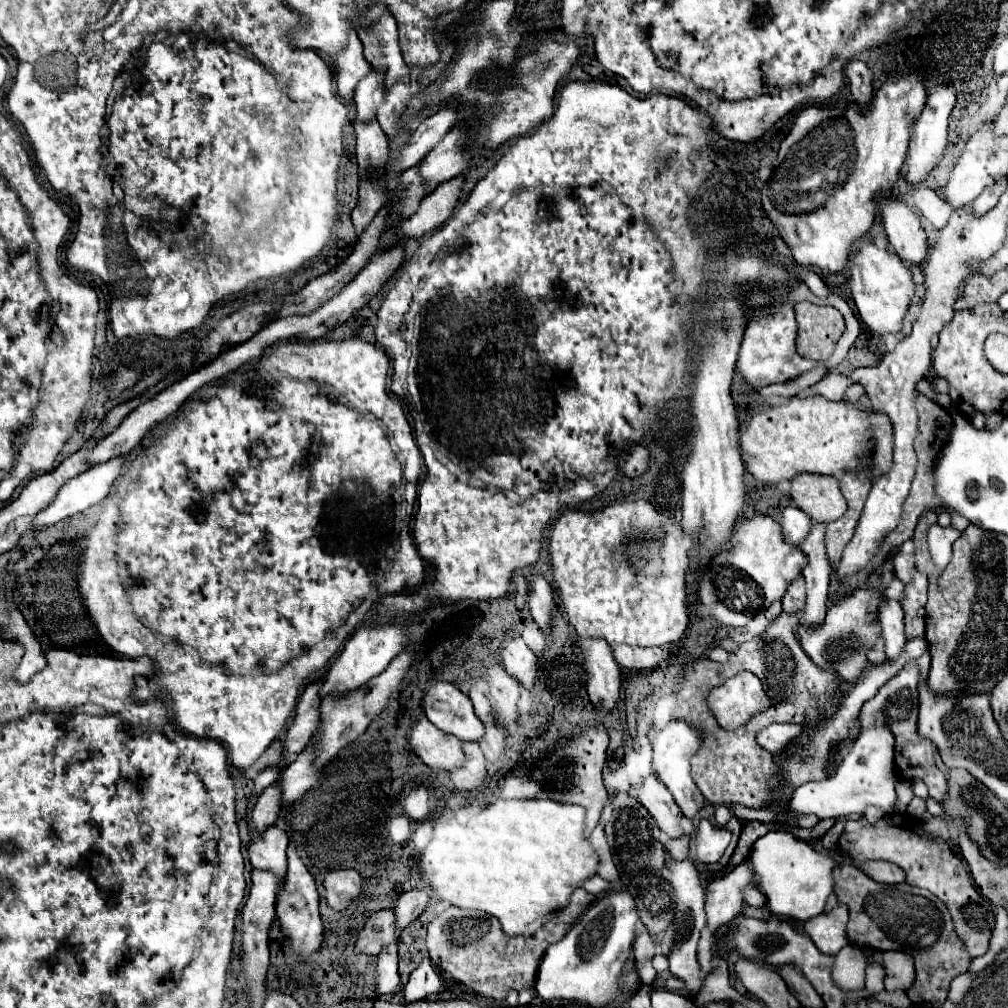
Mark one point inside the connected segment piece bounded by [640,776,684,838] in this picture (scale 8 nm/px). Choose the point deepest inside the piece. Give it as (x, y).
(658, 801)

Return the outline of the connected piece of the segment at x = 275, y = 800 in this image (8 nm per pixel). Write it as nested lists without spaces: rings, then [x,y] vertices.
[[[282,772],[278,776],[278,780],[274,784],[270,784],[262,796],[258,798],[258,804],[254,808],[254,814],[252,814],[252,820],[254,820],[254,826],[262,832],[266,830],[268,826],[272,826],[276,822],[276,816],[280,812],[280,796],[282,796],[282,790],[280,790],[280,778],[282,778]]]

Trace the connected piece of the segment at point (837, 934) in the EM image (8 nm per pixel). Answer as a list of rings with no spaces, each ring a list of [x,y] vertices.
[[[838,904],[832,912],[808,920],[804,924],[804,930],[814,940],[818,950],[834,956],[848,944],[846,922],[848,922],[848,910],[846,906]]]

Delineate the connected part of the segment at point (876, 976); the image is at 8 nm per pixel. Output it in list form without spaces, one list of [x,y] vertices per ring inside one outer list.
[[[868,964],[866,966],[866,990],[868,994],[878,994],[884,990],[884,970],[878,964]]]

